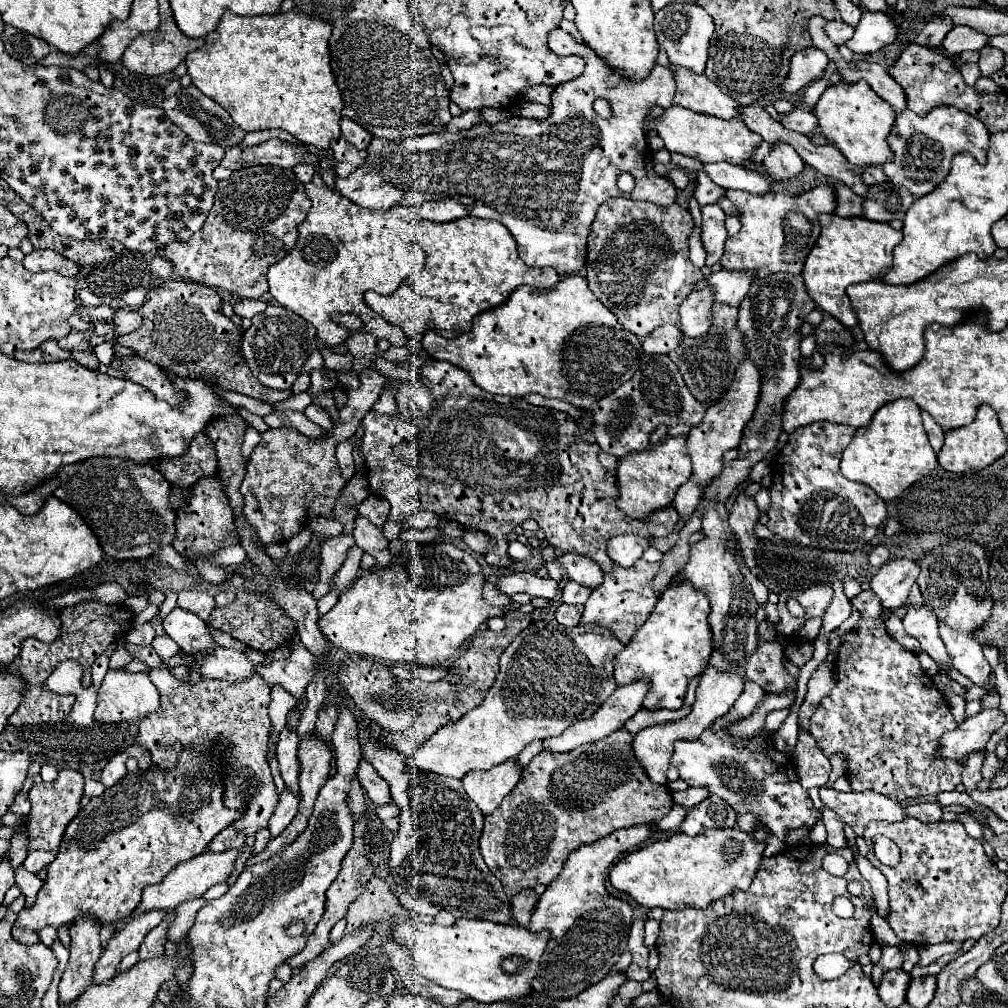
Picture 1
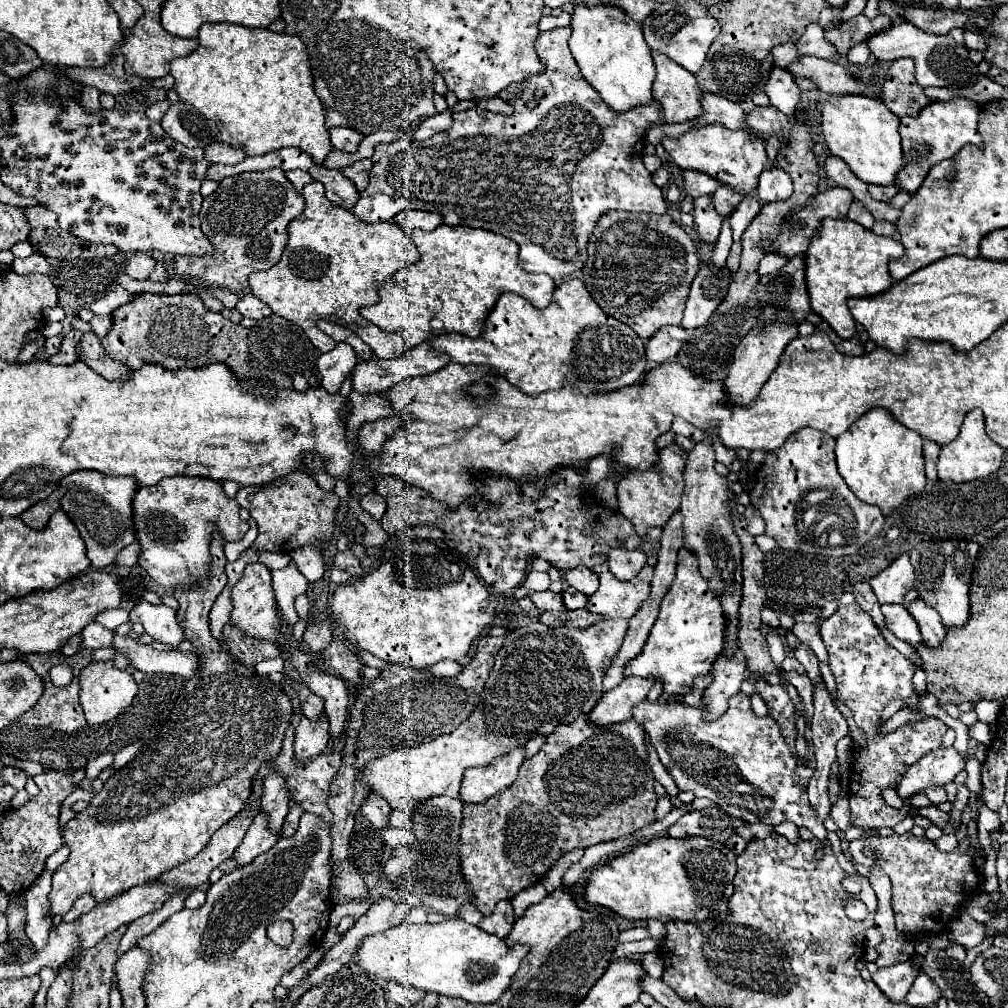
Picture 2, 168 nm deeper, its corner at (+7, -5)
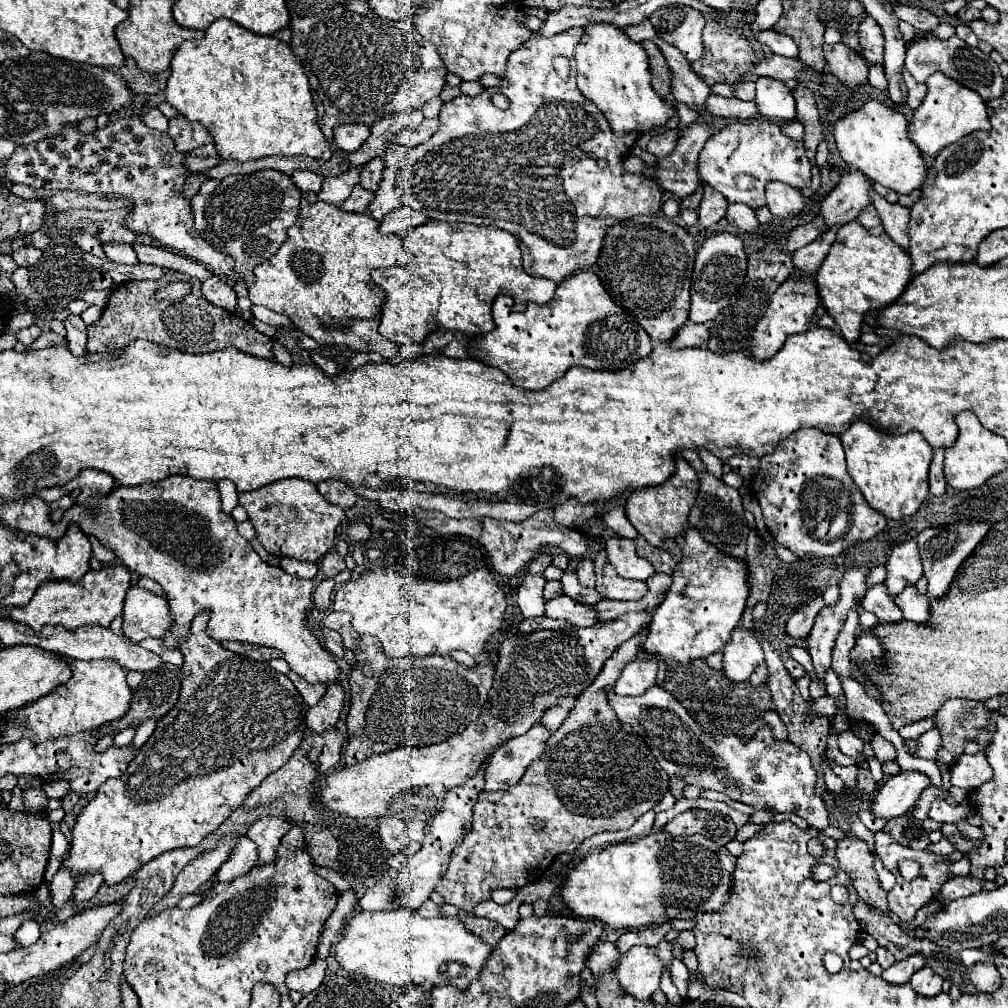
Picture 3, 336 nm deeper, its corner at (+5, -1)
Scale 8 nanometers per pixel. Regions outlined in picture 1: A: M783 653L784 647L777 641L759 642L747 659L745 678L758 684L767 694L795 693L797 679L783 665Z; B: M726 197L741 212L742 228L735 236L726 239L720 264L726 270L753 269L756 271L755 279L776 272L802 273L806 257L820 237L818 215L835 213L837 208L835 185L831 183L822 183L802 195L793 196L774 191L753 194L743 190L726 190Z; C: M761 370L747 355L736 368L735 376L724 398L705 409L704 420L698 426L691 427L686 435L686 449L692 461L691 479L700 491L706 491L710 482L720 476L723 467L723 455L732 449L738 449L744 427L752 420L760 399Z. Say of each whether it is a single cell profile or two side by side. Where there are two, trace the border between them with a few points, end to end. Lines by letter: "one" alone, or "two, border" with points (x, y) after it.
A: one
B: one
C: one

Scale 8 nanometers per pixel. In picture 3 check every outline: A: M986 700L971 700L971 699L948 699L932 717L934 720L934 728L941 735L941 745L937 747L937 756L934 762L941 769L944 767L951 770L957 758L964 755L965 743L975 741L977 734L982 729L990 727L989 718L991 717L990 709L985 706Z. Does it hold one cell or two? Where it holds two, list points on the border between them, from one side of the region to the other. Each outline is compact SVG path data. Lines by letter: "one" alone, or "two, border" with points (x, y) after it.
A: one

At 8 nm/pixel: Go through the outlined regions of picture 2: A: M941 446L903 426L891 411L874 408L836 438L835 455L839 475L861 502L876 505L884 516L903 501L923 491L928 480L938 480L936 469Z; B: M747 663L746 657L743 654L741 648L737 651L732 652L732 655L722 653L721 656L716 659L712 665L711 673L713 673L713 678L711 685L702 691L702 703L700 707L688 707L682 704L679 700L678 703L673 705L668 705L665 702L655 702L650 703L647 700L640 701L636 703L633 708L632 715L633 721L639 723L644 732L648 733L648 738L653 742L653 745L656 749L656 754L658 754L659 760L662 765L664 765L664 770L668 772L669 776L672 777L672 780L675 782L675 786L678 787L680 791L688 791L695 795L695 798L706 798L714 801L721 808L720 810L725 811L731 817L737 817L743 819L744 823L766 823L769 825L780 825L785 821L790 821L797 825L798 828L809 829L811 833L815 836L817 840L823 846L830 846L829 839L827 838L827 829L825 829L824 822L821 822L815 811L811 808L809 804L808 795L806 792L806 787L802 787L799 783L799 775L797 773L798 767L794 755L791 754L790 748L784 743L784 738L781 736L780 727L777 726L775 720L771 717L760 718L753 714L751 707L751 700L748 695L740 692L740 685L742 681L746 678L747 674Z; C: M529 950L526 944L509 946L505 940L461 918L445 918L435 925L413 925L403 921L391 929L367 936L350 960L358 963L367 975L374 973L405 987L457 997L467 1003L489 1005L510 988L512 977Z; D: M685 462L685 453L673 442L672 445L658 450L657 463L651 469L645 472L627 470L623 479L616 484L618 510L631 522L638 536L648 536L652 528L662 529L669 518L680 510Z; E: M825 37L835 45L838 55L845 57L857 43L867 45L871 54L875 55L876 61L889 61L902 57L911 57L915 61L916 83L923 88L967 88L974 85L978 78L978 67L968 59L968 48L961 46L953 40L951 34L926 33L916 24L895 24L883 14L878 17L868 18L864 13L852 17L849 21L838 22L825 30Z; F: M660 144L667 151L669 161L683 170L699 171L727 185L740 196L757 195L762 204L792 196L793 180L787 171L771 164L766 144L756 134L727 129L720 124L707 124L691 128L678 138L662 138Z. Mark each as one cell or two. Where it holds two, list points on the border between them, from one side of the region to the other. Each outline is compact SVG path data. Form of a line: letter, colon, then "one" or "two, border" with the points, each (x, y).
A: two, border (924, 439), (922, 445), (923, 470), (927, 480)
B: two, border (739, 692), (727, 702), (726, 709), (717, 718), (703, 719), (700, 706)
C: one
D: one
E: two, border (893, 23), (871, 34), (863, 41)
F: two, border (772, 164), (760, 173), (755, 192)

